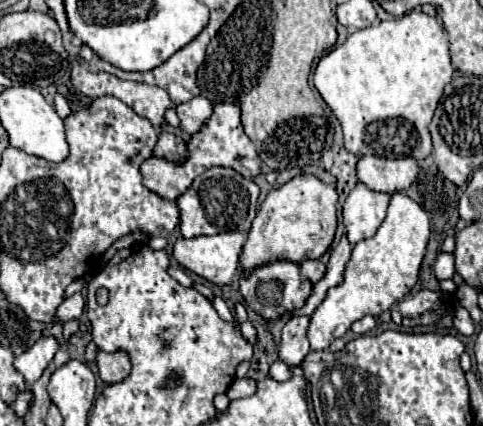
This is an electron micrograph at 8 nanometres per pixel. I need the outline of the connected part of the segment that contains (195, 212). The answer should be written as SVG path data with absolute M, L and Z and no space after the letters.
M231 168L205 170L191 182L189 190L177 198L179 228L183 238L219 234L229 230L239 230L245 234L257 212L257 198L259 198L259 186L253 180L243 178L239 172Z

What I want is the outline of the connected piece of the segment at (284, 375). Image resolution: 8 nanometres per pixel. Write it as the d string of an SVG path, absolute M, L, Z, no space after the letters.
M277 360L273 366L271 366L271 370L269 370L269 376L278 382L287 381L291 376L291 371L289 367L281 362L281 360Z

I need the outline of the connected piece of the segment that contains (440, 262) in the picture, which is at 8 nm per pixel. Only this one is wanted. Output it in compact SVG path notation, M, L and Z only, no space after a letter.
M439 254L437 256L437 262L433 266L433 272L437 276L437 280L447 280L447 278L453 278L453 272L455 272L455 264L453 264L453 254Z

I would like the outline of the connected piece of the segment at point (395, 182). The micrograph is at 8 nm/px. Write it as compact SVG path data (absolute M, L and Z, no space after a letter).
M361 156L357 162L357 178L377 192L401 192L417 178L419 166L415 158L387 160L381 156Z

